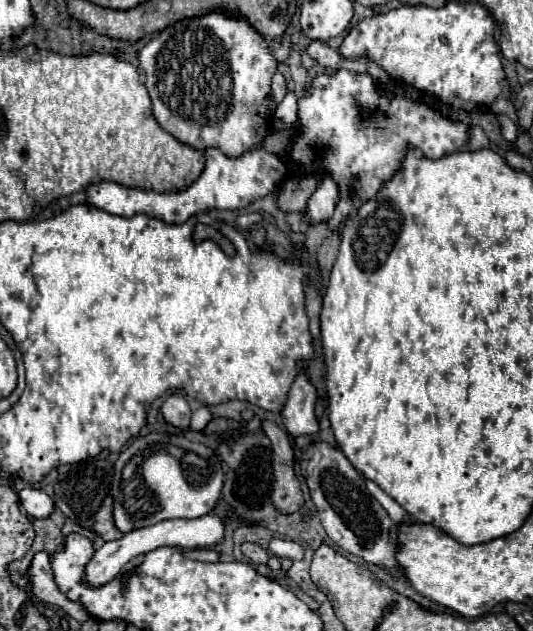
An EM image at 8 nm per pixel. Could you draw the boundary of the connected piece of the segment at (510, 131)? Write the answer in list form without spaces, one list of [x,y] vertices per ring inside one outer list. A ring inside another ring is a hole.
[[[499,115],[499,125],[501,125],[501,135],[503,135],[507,141],[515,141],[515,137],[517,137],[517,127],[515,127],[515,123],[513,123],[507,115]]]

